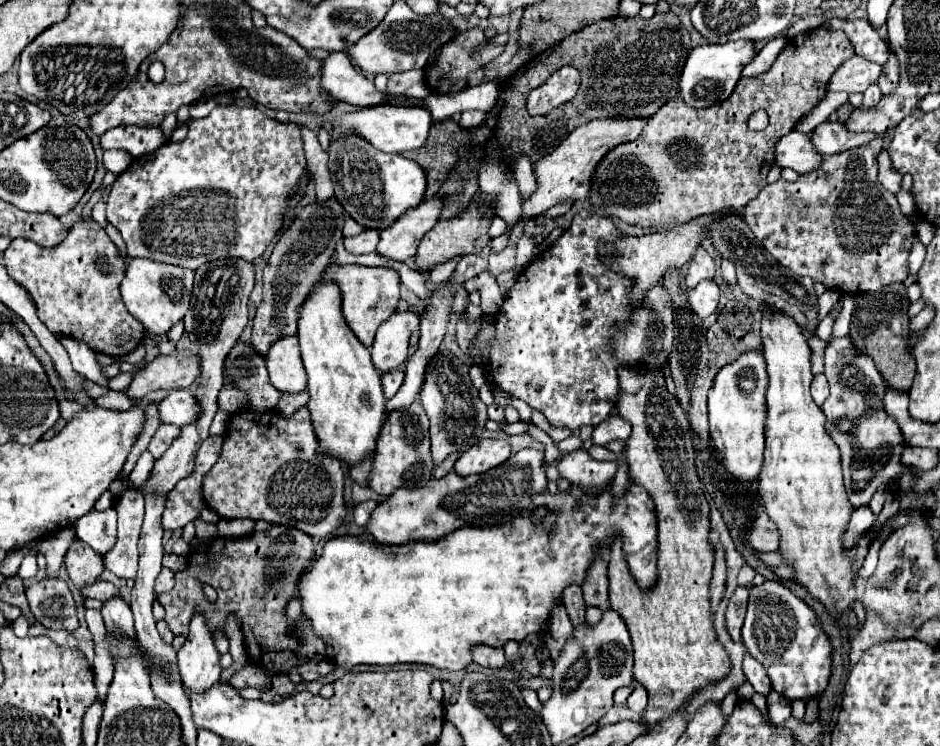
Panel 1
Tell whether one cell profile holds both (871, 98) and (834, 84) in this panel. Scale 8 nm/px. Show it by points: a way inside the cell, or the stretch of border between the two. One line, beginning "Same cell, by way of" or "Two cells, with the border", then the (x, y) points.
Two cells, with the border (863, 94), (874, 82), (877, 82)

